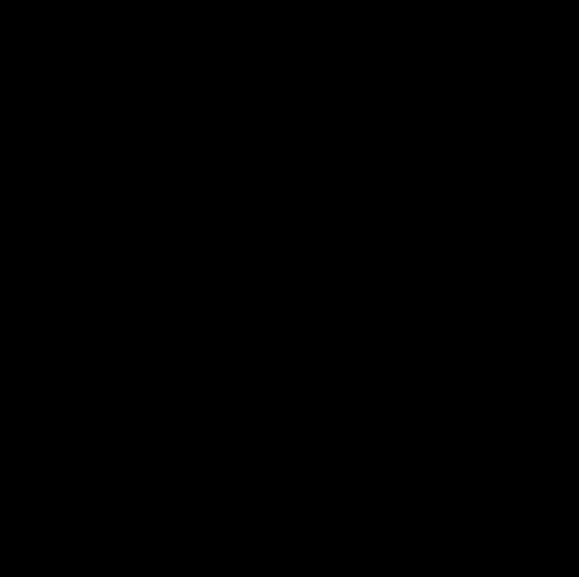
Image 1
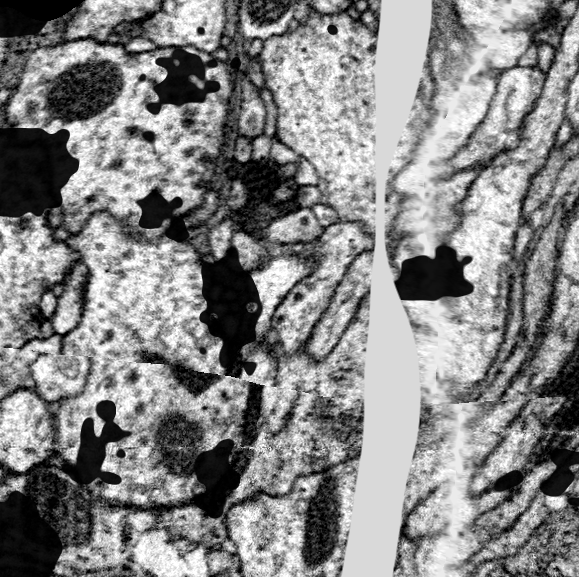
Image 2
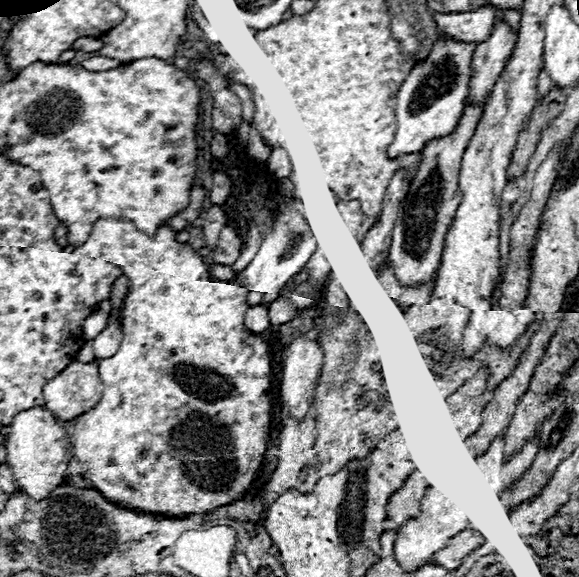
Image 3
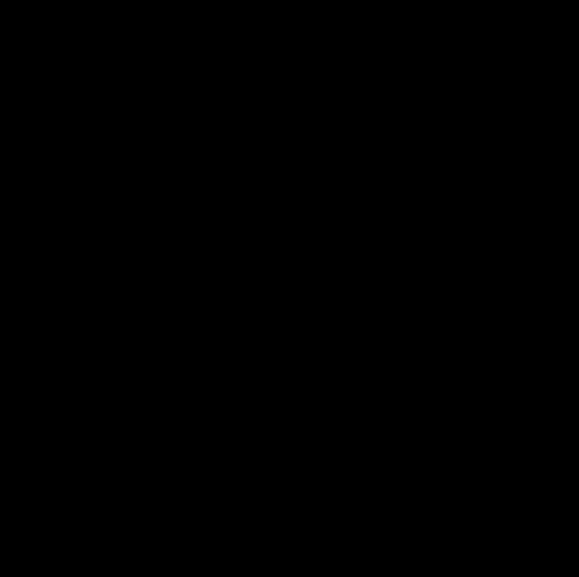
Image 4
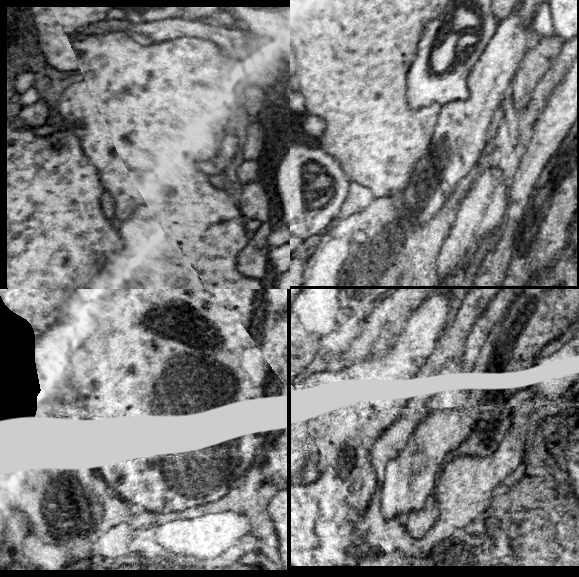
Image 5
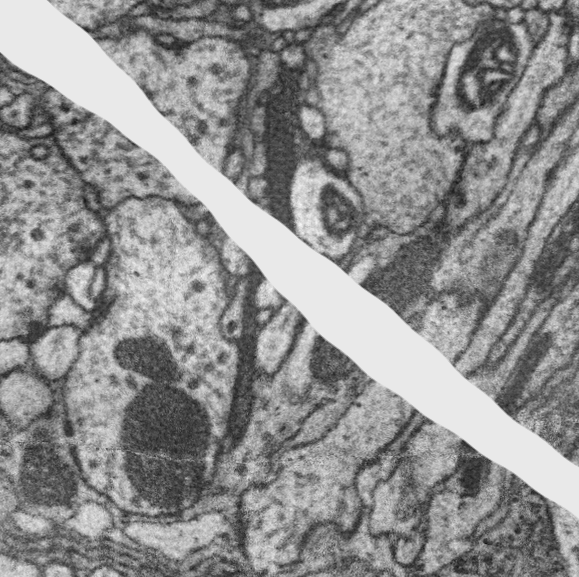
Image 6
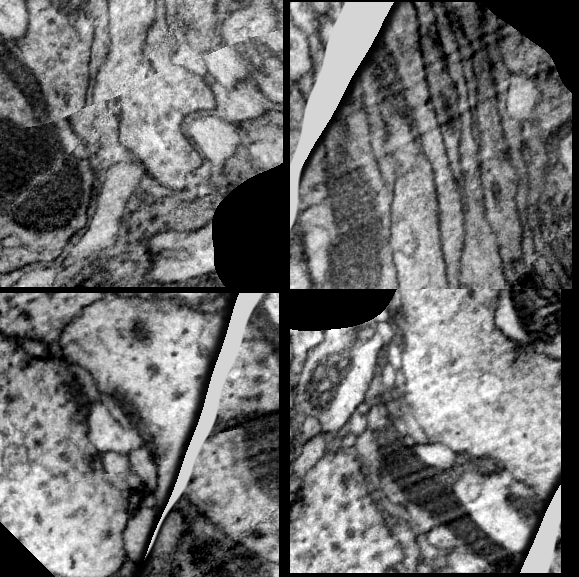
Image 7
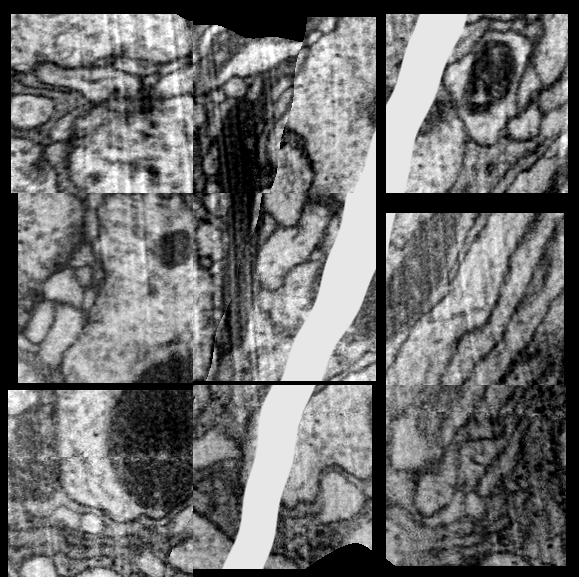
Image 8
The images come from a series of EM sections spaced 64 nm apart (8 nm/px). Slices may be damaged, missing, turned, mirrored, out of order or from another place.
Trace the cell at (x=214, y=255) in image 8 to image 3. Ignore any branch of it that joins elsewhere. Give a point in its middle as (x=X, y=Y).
(x=230, y=248)

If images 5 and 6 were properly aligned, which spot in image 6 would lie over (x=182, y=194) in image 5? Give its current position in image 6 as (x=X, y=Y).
(x=172, y=248)

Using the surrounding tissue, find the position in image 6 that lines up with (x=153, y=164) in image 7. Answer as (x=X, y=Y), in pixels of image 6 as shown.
(x=256, y=526)

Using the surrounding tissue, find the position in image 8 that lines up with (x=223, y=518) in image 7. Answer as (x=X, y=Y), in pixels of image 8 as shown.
(x=64, y=434)

